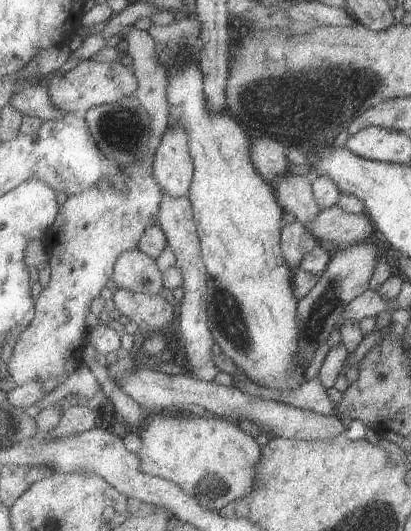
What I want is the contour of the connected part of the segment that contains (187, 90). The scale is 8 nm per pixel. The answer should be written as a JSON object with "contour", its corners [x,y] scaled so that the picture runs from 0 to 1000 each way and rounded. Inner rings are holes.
{"contour":[[[482,109],[423,113],[414,132],[414,196],[418,222],[414,237],[443,234],[462,252],[462,282],[477,309],[477,339],[467,348],[465,373],[472,380],[477,418],[491,448],[494,475],[511,514],[511,603],[516,625],[543,663],[577,687],[582,699],[620,719],[667,734],[720,734],[740,727],[745,685],[730,670],[730,565],[720,561],[718,510],[706,505],[691,478],[689,414],[696,394],[679,365],[637,328],[630,328],[613,301],[613,260],[594,234],[557,207],[526,215],[506,203],[501,188],[501,139]]]}

